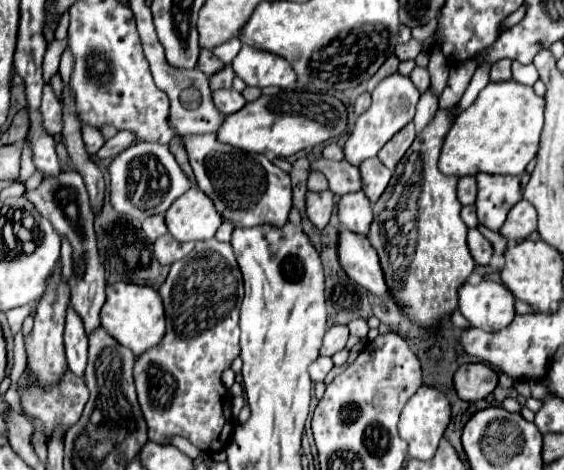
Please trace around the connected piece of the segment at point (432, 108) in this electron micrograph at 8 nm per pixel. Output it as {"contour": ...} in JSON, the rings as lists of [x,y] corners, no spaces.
{"contour":[[[427,89],[427,91],[421,95],[421,101],[419,101],[419,105],[417,105],[417,115],[415,115],[415,119],[413,119],[417,133],[423,131],[423,127],[433,119],[437,107],[439,107],[439,99],[433,95],[431,89]]]}

